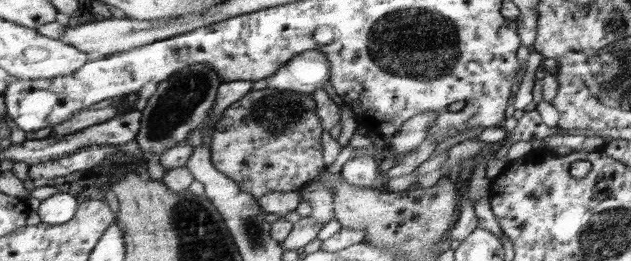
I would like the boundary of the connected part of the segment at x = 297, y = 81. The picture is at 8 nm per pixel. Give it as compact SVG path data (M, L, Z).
M308 50L292 58L268 80L267 88L293 91L299 94L313 95L316 89L324 89L324 83L331 78L331 64L327 55L320 50Z

